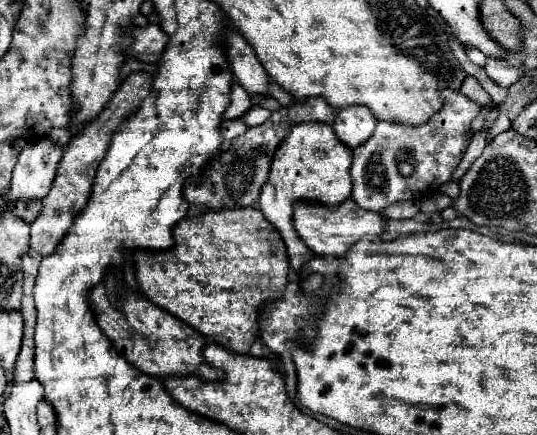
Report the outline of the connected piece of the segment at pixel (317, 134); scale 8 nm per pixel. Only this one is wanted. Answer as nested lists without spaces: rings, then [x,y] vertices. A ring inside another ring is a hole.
[[[300,122],[292,126],[284,142],[274,152],[268,180],[264,182],[260,192],[260,210],[266,216],[266,220],[280,230],[294,270],[300,270],[302,262],[310,260],[314,254],[298,238],[292,226],[292,204],[296,200],[306,198],[306,200],[338,206],[352,192],[350,164],[352,164],[352,150],[338,140],[332,126],[326,122]]]

